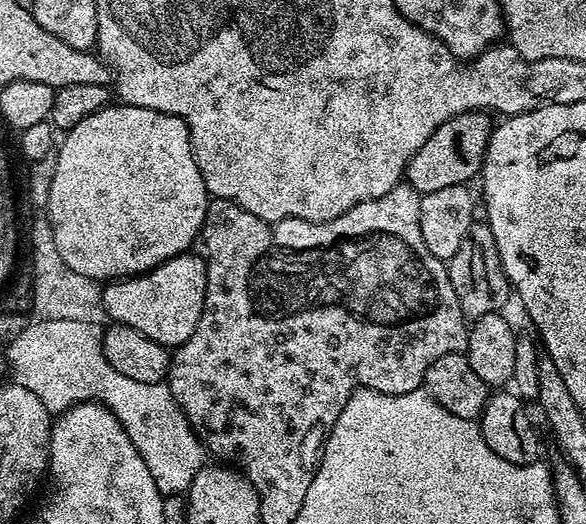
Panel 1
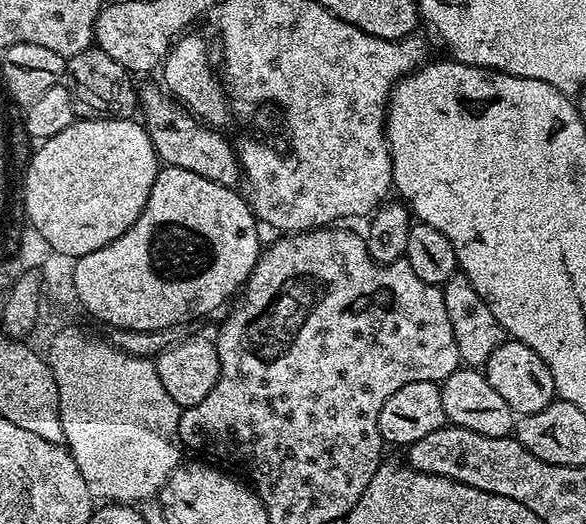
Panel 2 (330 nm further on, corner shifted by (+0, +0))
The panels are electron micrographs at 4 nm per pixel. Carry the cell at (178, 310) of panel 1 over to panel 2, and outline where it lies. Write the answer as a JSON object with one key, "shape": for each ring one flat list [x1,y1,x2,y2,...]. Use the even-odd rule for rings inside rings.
{"shape":[[161,167,154,178,154,186,150,190,150,198,147,206,142,210,142,214,114,242,102,246,102,250,94,250,90,254,79,257,74,266,74,286,76,287,76,299,80,304,84,303,84,308,92,316,97,316,104,324,109,324,109,329,122,332,153,332,163,328,175,328,187,325,187,320,196,320,199,316,208,316,215,308,220,308,224,303,231,301,243,289,248,275,252,273,254,266,262,251,260,244,260,232,258,221,252,213,252,205,248,203,243,195,239,196,236,188,227,188,218,182,210,182,210,178,202,178,202,174,190,174,190,170,181,168]]}

